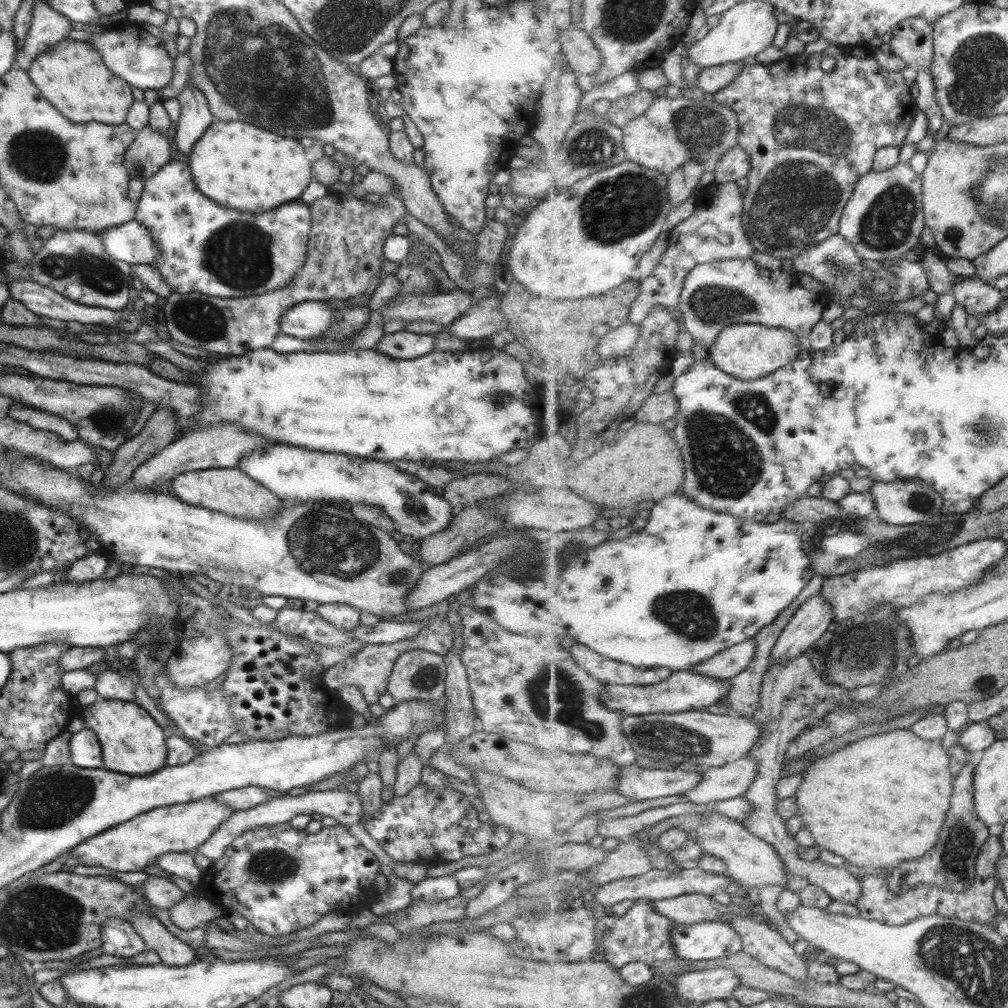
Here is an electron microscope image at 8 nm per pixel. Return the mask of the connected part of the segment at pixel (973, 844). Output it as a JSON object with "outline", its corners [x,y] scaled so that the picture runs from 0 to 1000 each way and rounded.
{"outline":[[[958,758],[946,772],[946,785],[938,819],[932,829],[930,841],[920,845],[918,849],[905,854],[896,854],[880,868],[880,881],[891,888],[908,883],[912,879],[930,879],[943,885],[961,885],[965,873],[969,873],[969,851],[973,841],[983,830],[981,819],[973,814],[969,809],[968,795],[966,794],[965,759]]]}

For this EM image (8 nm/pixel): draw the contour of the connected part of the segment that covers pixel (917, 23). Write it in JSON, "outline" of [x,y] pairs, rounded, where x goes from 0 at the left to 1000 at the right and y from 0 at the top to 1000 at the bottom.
{"outline":[[[914,17],[895,20],[885,32],[884,52],[908,69],[925,71],[927,25]]]}

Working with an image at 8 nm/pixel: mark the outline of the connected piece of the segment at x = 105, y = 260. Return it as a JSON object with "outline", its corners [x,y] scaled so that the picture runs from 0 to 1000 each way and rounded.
{"outline":[[[80,227],[58,228],[34,252],[30,262],[25,266],[27,270],[19,269],[16,259],[9,257],[4,261],[4,268],[8,273],[17,275],[23,273],[27,278],[38,280],[41,284],[54,288],[63,296],[70,298],[64,290],[66,282],[77,282],[80,294],[74,294],[72,300],[89,305],[106,306],[108,308],[128,307],[126,288],[130,286],[131,268],[129,263],[110,256],[103,247],[101,236],[95,231]]]}

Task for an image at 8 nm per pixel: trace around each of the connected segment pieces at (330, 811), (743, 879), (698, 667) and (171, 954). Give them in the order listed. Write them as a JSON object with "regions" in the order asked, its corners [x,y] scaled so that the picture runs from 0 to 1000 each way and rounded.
{"regions":[[[[341,782],[313,786],[305,785],[295,790],[281,789],[281,791],[267,792],[267,794],[252,802],[232,805],[232,807],[229,808],[229,811],[225,812],[225,814],[215,820],[215,823],[209,827],[208,831],[205,831],[205,834],[201,836],[200,839],[193,842],[192,846],[197,845],[197,847],[204,849],[210,855],[213,855],[221,849],[223,841],[225,841],[229,834],[239,829],[239,827],[259,819],[272,819],[287,816],[287,813],[295,809],[308,810],[313,807],[320,811],[328,811],[335,818],[344,821],[355,816],[355,811],[359,808],[358,800],[358,795],[354,788],[348,789],[344,787]]],[[[702,804],[703,815],[689,821],[689,825],[684,825],[685,832],[693,833],[693,838],[699,842],[701,848],[709,848],[722,859],[723,870],[733,874],[736,879],[744,881],[746,886],[750,882],[758,879],[769,878],[780,881],[781,860],[778,853],[773,850],[771,842],[749,827],[746,827],[741,821],[729,815],[727,812],[723,813],[713,806],[705,807]]],[[[745,633],[713,647],[706,654],[688,660],[687,664],[699,671],[724,674],[741,663],[744,655],[749,651],[749,646],[750,637]]],[[[129,903],[126,915],[142,933],[143,942],[152,942],[163,957],[184,958],[195,952],[191,942],[170,928],[153,909]]]]}

